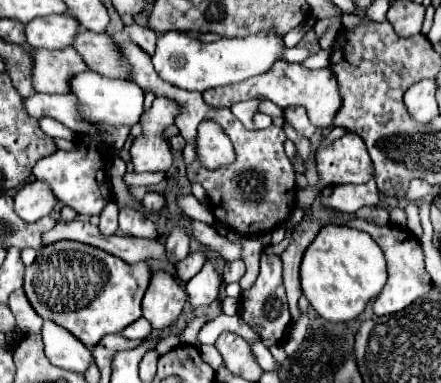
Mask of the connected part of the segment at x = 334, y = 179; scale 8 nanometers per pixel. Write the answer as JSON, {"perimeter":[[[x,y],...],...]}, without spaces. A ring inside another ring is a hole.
{"perimeter":[[[346,133],[340,139],[336,139],[334,143],[320,147],[316,151],[316,163],[318,163],[319,182],[316,186],[308,186],[305,189],[298,189],[296,192],[297,201],[295,206],[302,208],[310,206],[315,200],[315,194],[322,191],[328,185],[346,185],[346,183],[368,183],[370,175],[372,175],[372,161],[370,155],[364,147],[364,141],[356,135],[356,133]]]}

